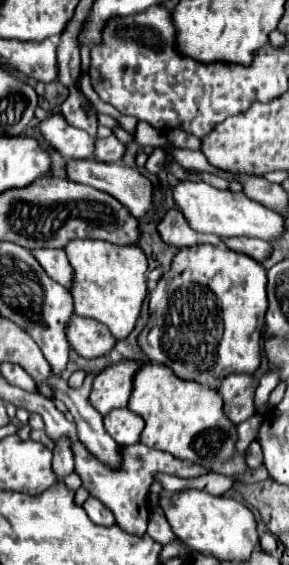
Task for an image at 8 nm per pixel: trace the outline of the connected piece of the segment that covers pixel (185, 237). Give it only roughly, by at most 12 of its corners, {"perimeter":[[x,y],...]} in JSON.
{"perimeter":[[177,208],[157,226],[161,238],[177,248],[223,246],[223,238],[197,234]]}

